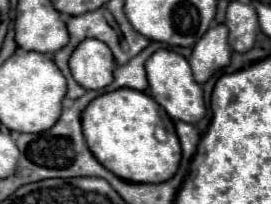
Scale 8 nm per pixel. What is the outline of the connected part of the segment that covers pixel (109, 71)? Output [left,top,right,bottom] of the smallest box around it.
[69,38,115,90]

